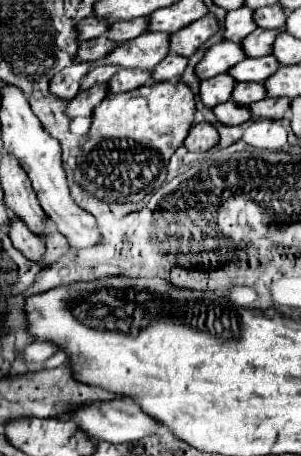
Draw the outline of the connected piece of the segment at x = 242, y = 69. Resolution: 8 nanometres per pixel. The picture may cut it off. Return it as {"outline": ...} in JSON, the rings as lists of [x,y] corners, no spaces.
{"outline":[[[257,57],[257,59],[243,59],[237,65],[233,65],[227,73],[237,83],[263,83],[265,77],[271,77],[277,71],[277,61],[273,57]]]}

